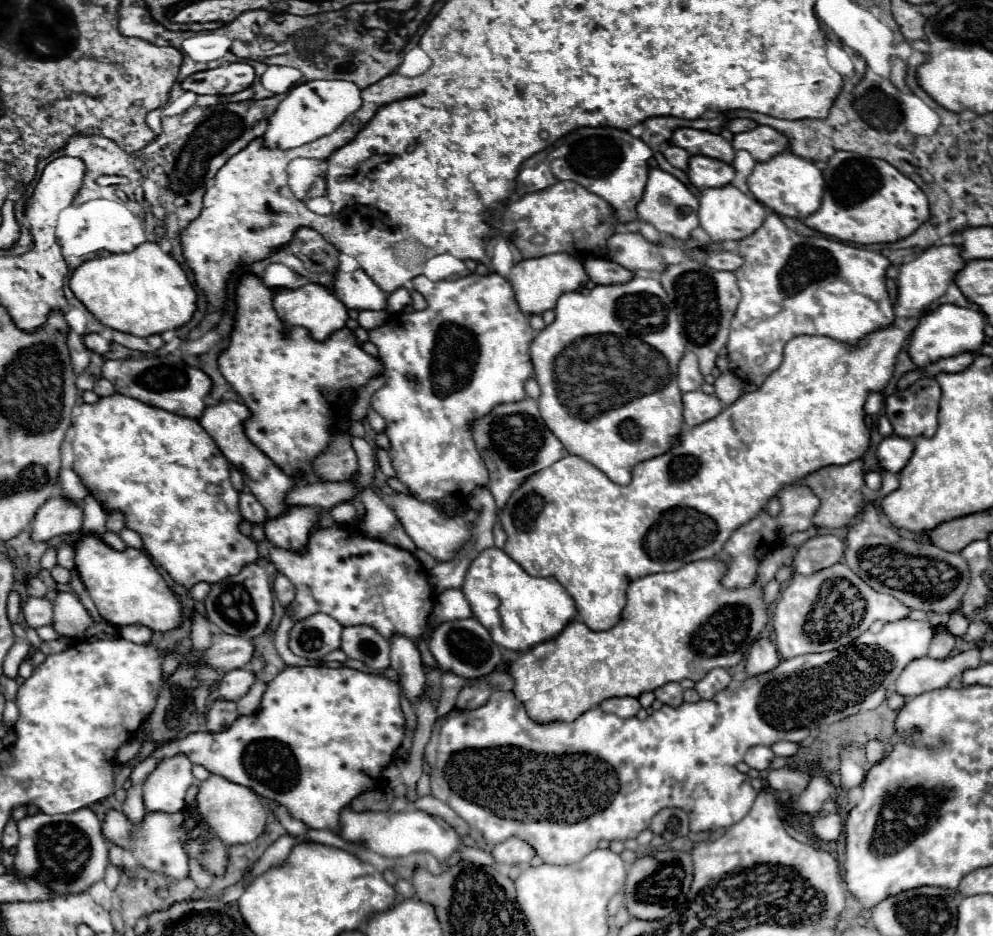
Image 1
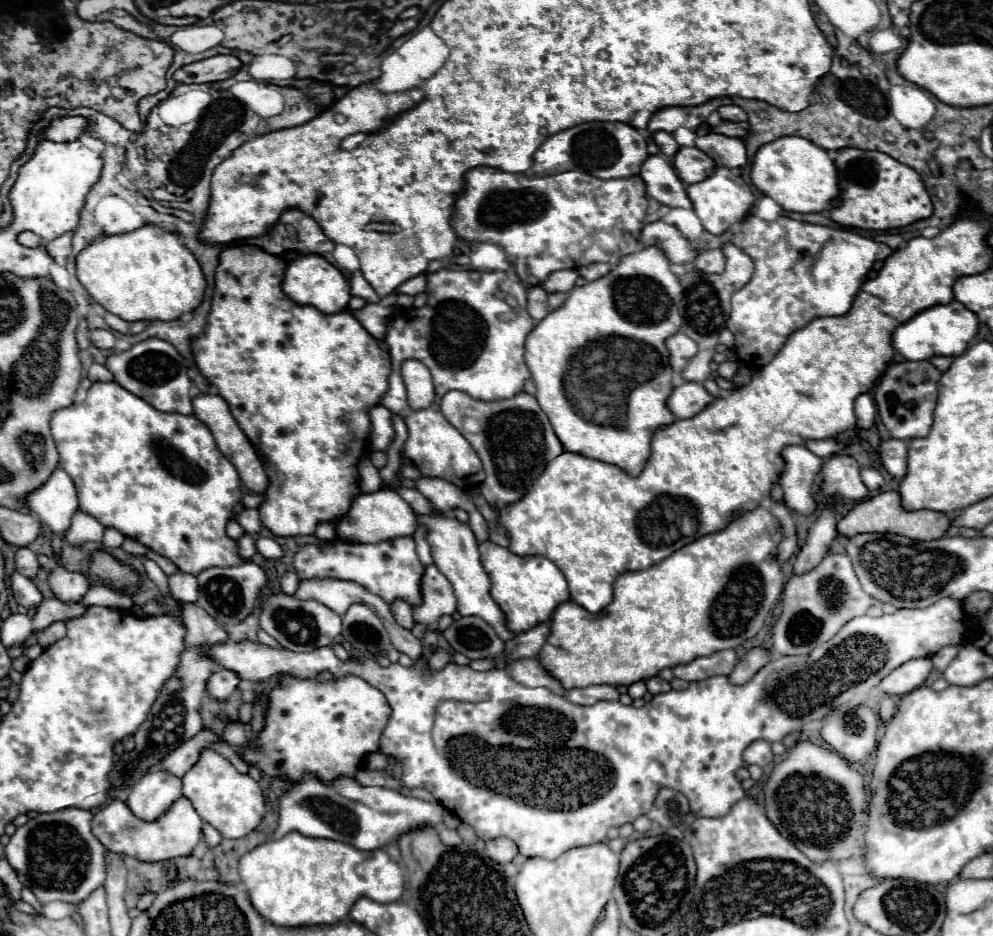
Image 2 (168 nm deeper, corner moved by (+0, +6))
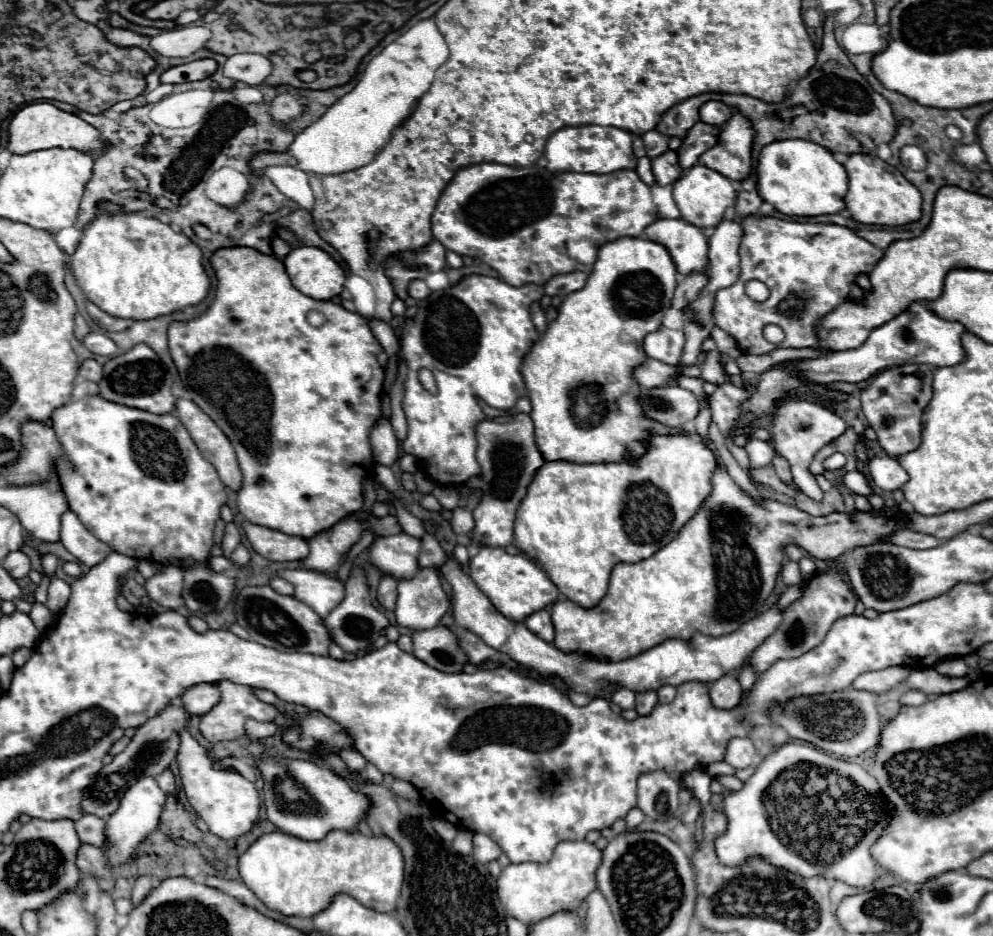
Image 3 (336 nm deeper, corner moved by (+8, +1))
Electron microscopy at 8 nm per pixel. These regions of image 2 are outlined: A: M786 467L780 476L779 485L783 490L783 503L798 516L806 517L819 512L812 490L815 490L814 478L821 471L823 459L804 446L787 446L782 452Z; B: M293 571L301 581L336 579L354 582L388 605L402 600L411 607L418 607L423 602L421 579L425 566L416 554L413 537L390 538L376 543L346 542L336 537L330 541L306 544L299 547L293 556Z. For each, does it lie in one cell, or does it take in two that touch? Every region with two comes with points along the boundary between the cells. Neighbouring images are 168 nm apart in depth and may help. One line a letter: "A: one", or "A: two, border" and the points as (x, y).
A: one
B: one

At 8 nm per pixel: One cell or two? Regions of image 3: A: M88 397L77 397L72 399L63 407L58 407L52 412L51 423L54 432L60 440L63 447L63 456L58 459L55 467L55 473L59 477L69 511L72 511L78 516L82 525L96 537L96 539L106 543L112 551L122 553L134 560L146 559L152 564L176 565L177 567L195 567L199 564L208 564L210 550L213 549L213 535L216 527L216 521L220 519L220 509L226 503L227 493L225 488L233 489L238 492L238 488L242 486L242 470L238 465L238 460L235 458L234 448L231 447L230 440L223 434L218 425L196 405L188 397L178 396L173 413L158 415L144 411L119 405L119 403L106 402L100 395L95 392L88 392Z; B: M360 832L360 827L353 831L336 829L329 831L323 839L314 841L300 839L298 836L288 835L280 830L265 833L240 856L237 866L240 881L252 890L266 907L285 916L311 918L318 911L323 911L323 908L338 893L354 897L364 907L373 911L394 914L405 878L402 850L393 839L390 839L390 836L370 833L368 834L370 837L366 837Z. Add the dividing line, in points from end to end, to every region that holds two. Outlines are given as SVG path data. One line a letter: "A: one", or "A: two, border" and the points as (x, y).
A: two, border (173, 411), (189, 434), (194, 445), (212, 465), (225, 487)
B: one

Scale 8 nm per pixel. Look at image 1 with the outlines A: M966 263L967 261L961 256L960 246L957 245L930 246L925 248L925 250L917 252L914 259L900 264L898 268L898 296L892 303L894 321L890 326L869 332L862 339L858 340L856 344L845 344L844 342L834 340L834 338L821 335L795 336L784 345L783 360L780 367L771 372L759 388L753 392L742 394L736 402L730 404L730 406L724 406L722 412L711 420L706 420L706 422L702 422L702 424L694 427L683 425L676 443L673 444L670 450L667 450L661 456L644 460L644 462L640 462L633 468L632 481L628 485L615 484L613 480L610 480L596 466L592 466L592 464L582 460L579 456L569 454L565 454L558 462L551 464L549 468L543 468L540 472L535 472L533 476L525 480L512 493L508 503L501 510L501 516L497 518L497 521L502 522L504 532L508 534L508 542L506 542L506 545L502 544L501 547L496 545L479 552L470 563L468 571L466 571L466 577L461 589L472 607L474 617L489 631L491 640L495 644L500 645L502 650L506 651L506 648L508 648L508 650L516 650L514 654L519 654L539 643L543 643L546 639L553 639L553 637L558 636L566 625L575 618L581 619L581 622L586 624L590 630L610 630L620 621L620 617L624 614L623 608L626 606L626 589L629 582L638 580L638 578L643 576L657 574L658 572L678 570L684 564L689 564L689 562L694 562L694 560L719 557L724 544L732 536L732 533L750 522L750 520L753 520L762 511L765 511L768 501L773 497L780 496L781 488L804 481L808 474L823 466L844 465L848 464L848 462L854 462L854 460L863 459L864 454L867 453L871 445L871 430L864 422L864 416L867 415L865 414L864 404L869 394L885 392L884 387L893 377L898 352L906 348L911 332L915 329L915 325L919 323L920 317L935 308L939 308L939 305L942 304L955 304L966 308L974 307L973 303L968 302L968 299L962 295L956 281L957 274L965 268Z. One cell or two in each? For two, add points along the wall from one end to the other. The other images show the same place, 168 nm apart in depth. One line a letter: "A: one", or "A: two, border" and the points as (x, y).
A: two, border (501, 546), (527, 573), (536, 576), (552, 575), (573, 599), (577, 617)

